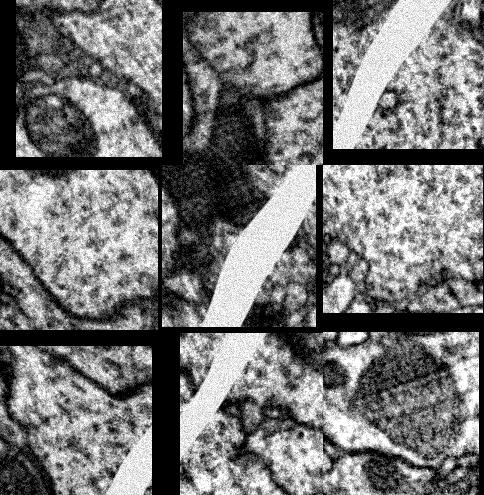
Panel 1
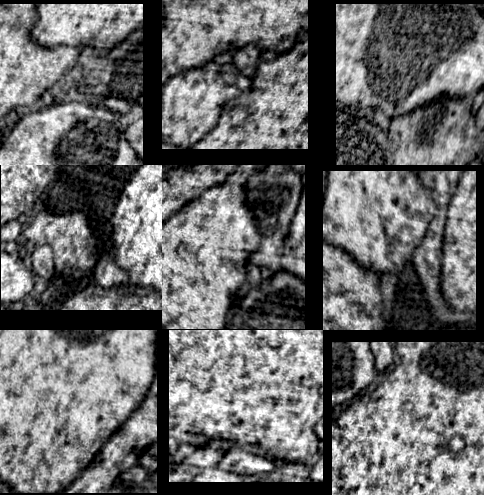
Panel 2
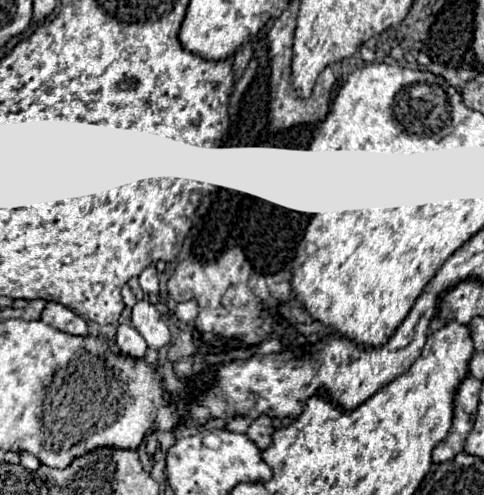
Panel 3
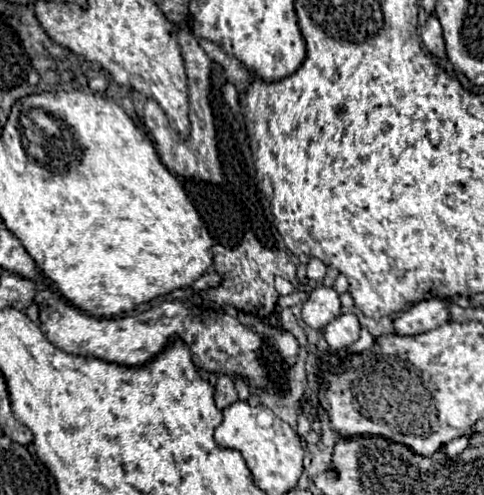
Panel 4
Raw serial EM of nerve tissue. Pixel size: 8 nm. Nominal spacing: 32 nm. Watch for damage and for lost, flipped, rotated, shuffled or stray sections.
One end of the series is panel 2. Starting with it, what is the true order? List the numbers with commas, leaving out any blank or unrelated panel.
2, 1, 3, 4

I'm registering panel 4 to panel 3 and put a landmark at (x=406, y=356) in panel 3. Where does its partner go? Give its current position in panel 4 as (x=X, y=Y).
(x=62, y=337)

